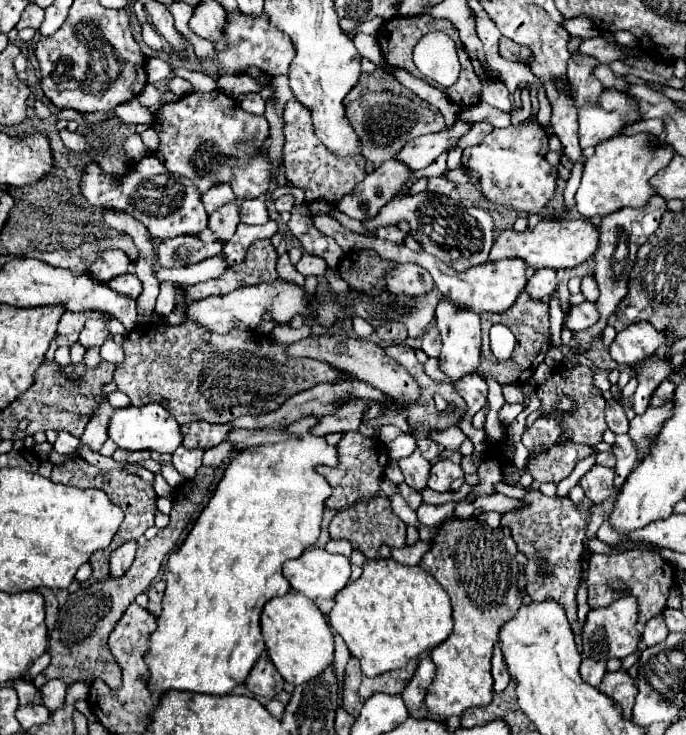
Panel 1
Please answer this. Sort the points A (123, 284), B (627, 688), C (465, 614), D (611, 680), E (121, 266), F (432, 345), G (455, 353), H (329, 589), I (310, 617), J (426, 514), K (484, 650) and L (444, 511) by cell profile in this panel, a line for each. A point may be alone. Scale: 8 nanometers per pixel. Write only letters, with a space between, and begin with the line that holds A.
A
B D
C K
E
F
G
H
I
J L

